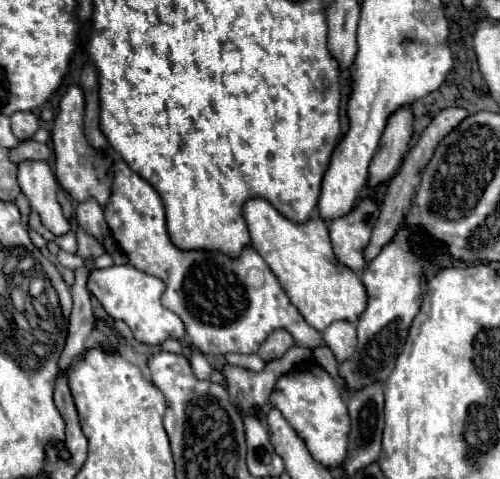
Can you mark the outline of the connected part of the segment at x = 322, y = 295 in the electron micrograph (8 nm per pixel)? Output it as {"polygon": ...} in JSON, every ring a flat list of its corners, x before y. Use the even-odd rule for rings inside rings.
{"polygon":[[253,197,253,199,245,201,243,219,249,229,251,247,255,247,255,251,265,259,265,263,269,265,273,275,279,279,283,291,287,291,287,297,291,299,291,303,297,307,297,311,303,315,303,319,313,329,323,331,325,327,329,327,333,321,339,321,339,319,355,321,365,311,365,305,367,305,365,287,359,281,357,273,343,267,335,259,333,249,331,249,331,241,329,241,327,223,323,219,307,219,305,223,293,223,287,217,283,217,267,199,261,199,261,197]]}

